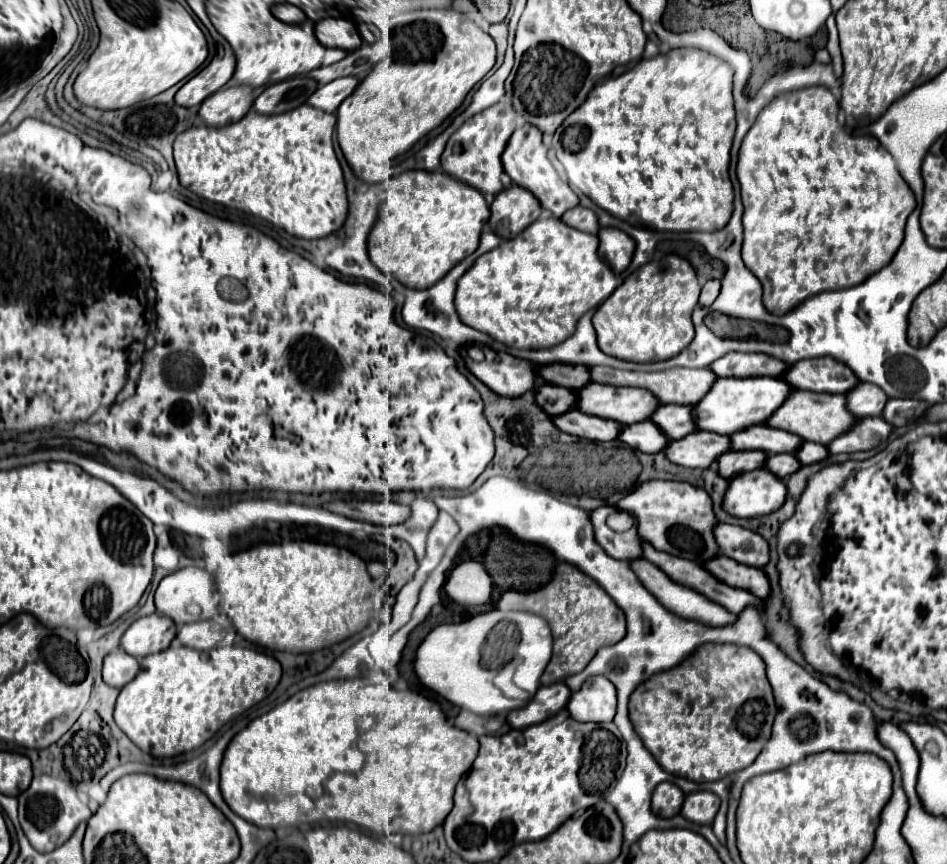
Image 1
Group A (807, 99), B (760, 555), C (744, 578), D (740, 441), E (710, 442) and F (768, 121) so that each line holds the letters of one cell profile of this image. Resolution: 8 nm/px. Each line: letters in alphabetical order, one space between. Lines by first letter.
A F
B
C
D
E

